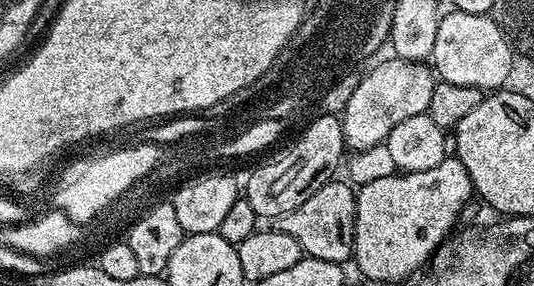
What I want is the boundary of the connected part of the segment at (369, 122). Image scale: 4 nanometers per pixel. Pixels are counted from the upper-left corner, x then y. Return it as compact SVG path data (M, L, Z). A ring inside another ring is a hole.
M395 58L392 63L377 69L370 79L364 80L358 91L351 92L344 101L346 109L340 112L340 119L347 149L355 153L368 151L385 142L400 122L425 113L432 102L435 83L435 73L422 62Z

